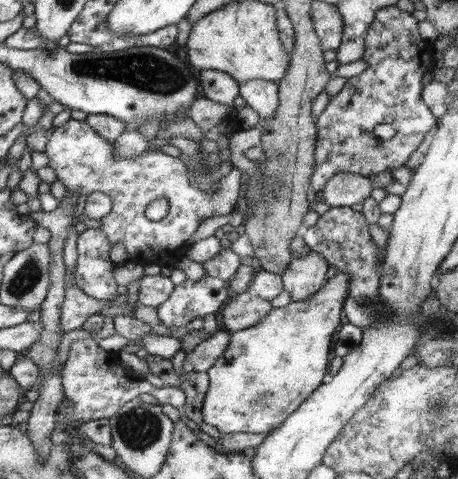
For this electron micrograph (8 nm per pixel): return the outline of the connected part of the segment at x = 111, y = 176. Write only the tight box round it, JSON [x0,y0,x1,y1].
[44,119,244,268]

